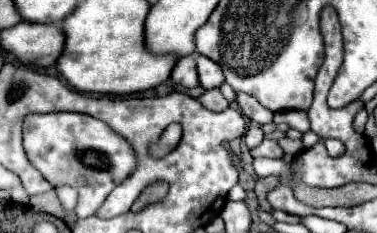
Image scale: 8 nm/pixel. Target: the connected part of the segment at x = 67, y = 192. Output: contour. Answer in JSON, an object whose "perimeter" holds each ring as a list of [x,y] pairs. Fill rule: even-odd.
{"perimeter":[[[60,185],[58,187],[58,191],[56,191],[56,195],[58,195],[58,199],[60,199],[60,203],[64,205],[64,209],[74,209],[76,207],[76,197],[78,197],[78,193],[72,189],[72,187],[68,187],[68,185]]]}

